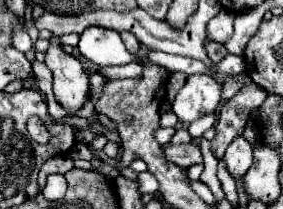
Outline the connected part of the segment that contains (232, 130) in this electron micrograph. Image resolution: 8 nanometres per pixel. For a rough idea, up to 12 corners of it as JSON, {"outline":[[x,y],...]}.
{"outline":[[249,83],[223,103],[211,149],[217,159],[243,135],[267,91]]}

